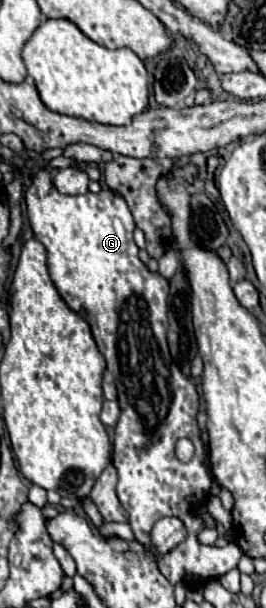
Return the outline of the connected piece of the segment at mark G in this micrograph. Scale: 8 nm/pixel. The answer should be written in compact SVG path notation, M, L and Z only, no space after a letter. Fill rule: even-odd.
M42 170L40 174L32 178L30 186L26 188L26 206L28 206L28 218L30 218L34 236L48 250L48 270L50 270L52 282L56 284L60 296L70 306L70 310L86 318L86 322L90 324L92 336L98 344L98 350L104 354L108 362L108 370L116 378L118 404L120 404L122 414L116 424L112 462L118 470L116 494L128 514L128 524L136 540L148 542L148 534L160 518L178 516L188 530L188 538L180 546L176 546L170 554L160 558L160 572L172 584L178 584L182 580L198 584L204 580L220 578L228 570L236 568L242 556L242 550L240 546L234 546L234 544L218 548L218 546L204 546L198 542L198 534L204 528L216 528L216 520L208 512L196 514L208 500L212 476L208 474L208 466L204 464L206 462L204 444L202 444L200 428L196 422L196 414L198 414L196 386L174 364L168 352L168 344L166 344L168 280L158 272L150 272L148 266L138 258L138 246L132 236L136 230L136 222L132 218L132 212L126 200L114 194L112 190L104 188L98 194L86 192L80 196L66 196L66 194L60 194L52 186L48 172ZM180 438L192 440L196 448L194 458L190 462L180 462L174 454L174 444Z

